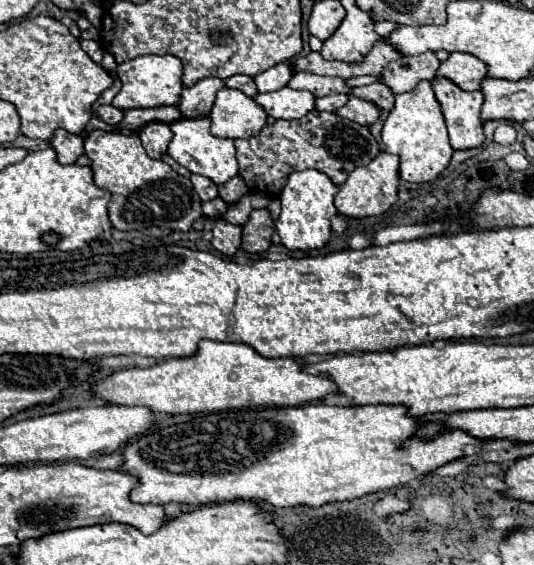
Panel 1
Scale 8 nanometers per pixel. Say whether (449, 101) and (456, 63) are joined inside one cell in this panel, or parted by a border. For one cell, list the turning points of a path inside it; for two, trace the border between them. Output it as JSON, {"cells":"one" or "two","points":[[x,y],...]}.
{"cells":"two","points":[[435,78],[444,77],[444,79],[452,81],[454,85],[457,85],[460,89],[463,89],[464,91],[472,92],[480,90]]}

